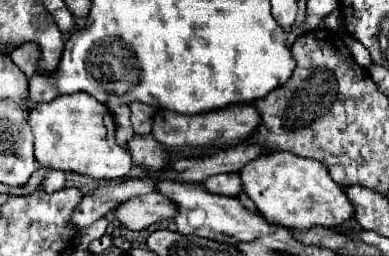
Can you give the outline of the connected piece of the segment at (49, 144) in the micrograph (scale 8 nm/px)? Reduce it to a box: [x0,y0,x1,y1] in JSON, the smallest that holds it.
[30,93,132,179]

